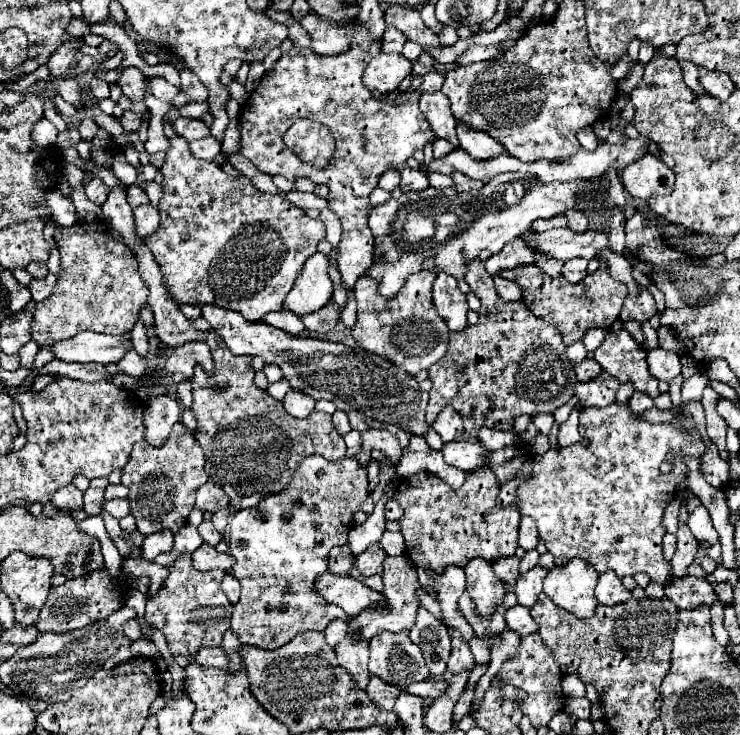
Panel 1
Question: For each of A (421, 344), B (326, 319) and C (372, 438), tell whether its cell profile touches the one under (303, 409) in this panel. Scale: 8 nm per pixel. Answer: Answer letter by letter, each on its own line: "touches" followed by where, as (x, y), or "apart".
A: apart
B: apart
C: apart

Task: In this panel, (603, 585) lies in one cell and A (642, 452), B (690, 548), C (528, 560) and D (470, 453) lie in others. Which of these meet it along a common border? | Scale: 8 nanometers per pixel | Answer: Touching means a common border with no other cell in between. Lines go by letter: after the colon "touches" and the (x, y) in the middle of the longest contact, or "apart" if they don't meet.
A: touches (612, 573)
B: apart
C: apart
D: apart

